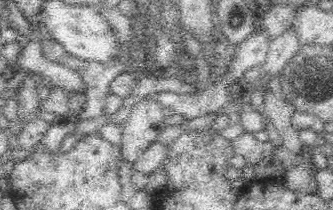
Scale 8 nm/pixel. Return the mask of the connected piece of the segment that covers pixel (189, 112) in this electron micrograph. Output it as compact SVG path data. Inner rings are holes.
M255 30L253 36L251 36L249 40L245 40L245 42L239 46L237 56L235 56L233 66L231 66L231 72L229 72L227 76L223 76L219 82L217 82L217 80L211 80L211 82L205 84L205 88L203 88L201 92L197 92L197 94L151 92L151 94L147 94L147 96L141 96L141 102L157 102L161 108L173 108L175 114L181 114L181 116L187 118L187 120L193 120L193 118L197 118L197 116L205 116L205 114L209 114L209 112L215 112L215 114L217 114L219 108L229 108L229 106L227 106L227 84L229 84L233 78L243 80L243 72L245 72L245 70L257 68L257 66L261 64L263 58L265 58L265 54L267 54L267 50L269 50L269 42L271 42L271 40L261 38L261 36L257 34L257 30Z

